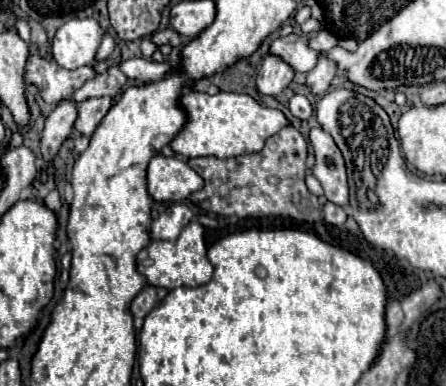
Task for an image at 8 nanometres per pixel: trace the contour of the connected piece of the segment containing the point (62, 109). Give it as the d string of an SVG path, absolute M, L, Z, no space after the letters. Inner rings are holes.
M63 99L49 113L49 117L45 119L43 135L41 135L41 153L45 163L49 163L57 155L61 143L69 137L75 119L77 119L77 103L73 99Z

